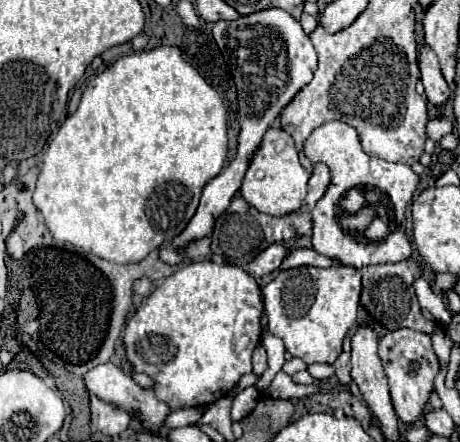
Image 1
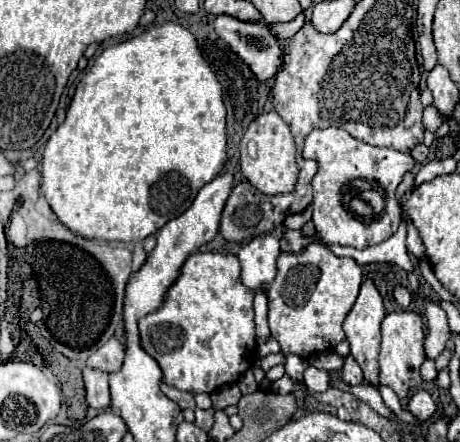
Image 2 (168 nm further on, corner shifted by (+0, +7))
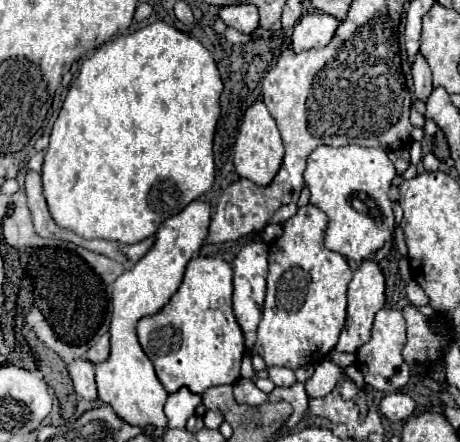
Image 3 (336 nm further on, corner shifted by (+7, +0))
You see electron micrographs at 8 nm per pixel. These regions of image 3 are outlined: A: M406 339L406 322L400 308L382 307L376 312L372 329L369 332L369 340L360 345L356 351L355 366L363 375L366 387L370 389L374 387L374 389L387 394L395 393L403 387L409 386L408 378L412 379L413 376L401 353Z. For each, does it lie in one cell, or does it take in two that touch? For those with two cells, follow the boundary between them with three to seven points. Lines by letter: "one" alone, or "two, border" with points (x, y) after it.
A: one

